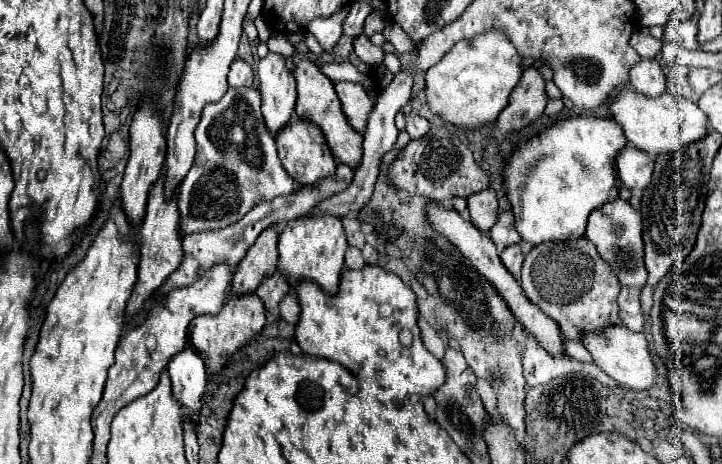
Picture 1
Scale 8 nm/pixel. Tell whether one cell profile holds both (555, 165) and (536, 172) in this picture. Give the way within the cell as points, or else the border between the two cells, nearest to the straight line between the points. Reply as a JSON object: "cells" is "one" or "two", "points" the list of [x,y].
{"cells":"one","points":[[545,166]]}

